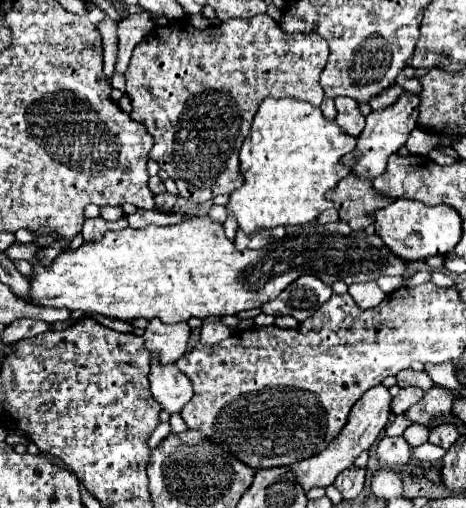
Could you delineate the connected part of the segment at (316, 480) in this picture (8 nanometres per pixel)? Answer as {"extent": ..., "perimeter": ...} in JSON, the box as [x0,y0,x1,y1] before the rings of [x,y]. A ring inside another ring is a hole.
{"extent":[290,385,390,491],"perimeter":[[[376,385],[372,387],[372,391],[366,391],[362,395],[362,399],[356,401],[356,405],[352,407],[350,415],[348,415],[348,423],[344,425],[344,429],[340,431],[340,435],[328,443],[328,447],[324,451],[320,451],[314,457],[308,457],[296,465],[290,465],[292,471],[296,471],[298,483],[304,487],[304,491],[310,491],[312,487],[328,487],[334,483],[334,479],[338,477],[338,473],[342,473],[344,469],[352,467],[352,463],[356,461],[356,457],[364,451],[370,451],[370,447],[374,445],[374,441],[378,439],[378,435],[382,433],[382,429],[388,423],[388,415],[390,415],[390,393],[386,387]]]}

